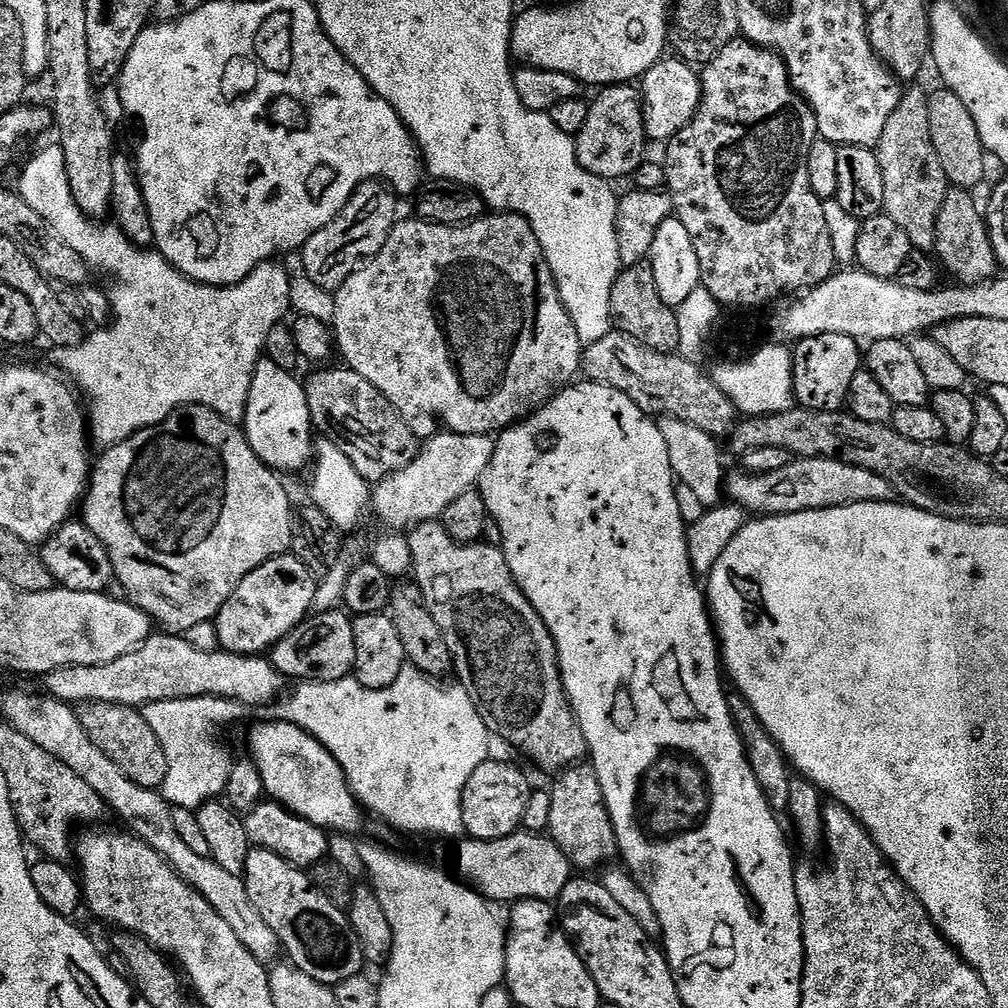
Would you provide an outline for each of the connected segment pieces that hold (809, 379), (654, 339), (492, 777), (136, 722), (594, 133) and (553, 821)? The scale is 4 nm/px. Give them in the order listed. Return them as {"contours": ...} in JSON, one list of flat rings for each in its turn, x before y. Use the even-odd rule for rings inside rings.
{"contours":[[[818,334,799,341,794,348,796,362,796,403,802,408,830,410,845,407,854,374,862,371,862,344,855,336]],[[651,263,630,264,621,271,612,287,612,319,619,331,638,338,640,342,659,352,675,353,682,339,678,328,676,308,662,300,662,294,654,282]],[[484,760,482,766,470,774,470,782,466,782,462,794,467,835,478,840,501,840,521,831,533,791,533,785,528,785,528,776,522,769,504,760]],[[92,702,82,712,84,728,90,738,112,759,129,780,143,788,159,789,166,778,166,750,154,734,150,722,139,707,126,704,102,704]],[[625,82,601,87,597,92,600,93,597,94,596,101,593,99,588,106,590,118,586,118,586,126,582,126,582,130,574,137,580,165,590,174,609,182,617,182,616,180,622,179,623,176,635,177,636,171,646,160,644,147,649,147,650,144,644,122,644,97,641,89]],[[581,762,559,773,556,785,551,785,552,806,548,828,556,844,573,865,592,868,618,852,618,835,608,812,599,771,591,763]]]}

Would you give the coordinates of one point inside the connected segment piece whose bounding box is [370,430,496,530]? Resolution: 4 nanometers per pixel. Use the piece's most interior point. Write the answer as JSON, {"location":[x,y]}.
{"location":[449,464]}

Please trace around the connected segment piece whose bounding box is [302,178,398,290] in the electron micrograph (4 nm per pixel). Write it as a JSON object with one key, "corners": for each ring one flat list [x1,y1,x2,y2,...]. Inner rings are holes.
{"corners":[[379,178,359,184,342,211,304,243,302,259,309,278,323,288,338,290,346,282,346,278,350,278,369,260,373,260,382,246,386,246,398,222,396,200,398,201,397,193]]}

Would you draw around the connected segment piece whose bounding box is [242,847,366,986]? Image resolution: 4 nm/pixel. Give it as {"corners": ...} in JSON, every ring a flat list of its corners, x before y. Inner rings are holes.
{"corners":[[253,847,242,883,249,901,280,939,283,951,289,952,293,956,289,957,315,980,335,986,365,971,362,942,352,928,349,913,304,872,303,867,290,863,279,852]]}

